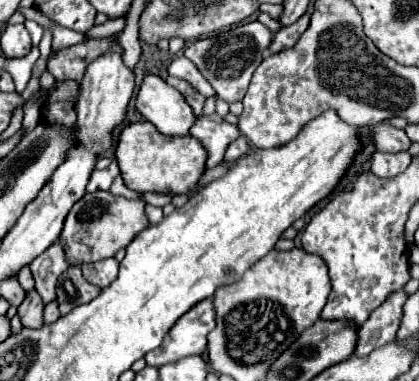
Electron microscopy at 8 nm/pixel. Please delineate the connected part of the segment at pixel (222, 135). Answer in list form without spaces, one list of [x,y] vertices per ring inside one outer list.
[[[201,116],[197,118],[195,126],[191,128],[191,136],[197,138],[203,148],[207,150],[207,162],[205,168],[215,168],[227,150],[227,146],[241,136],[239,128],[233,124],[227,124],[221,116]]]

